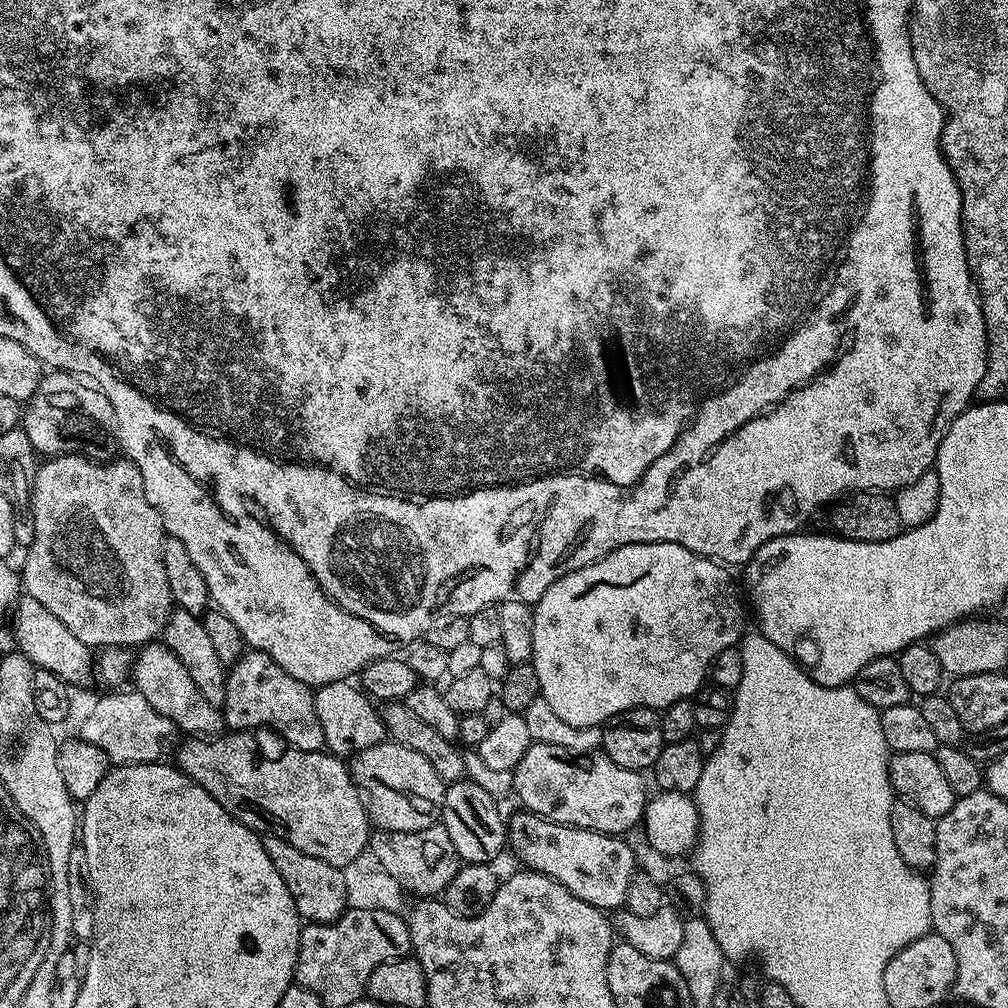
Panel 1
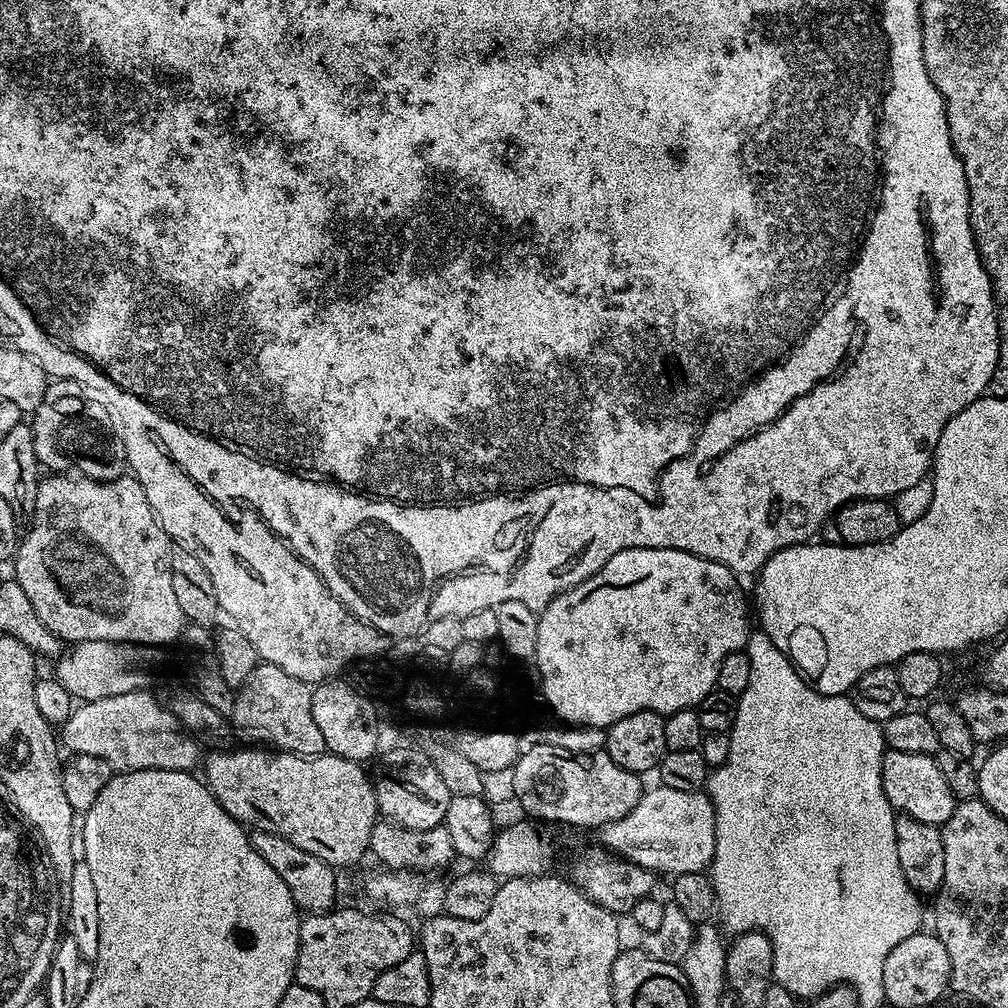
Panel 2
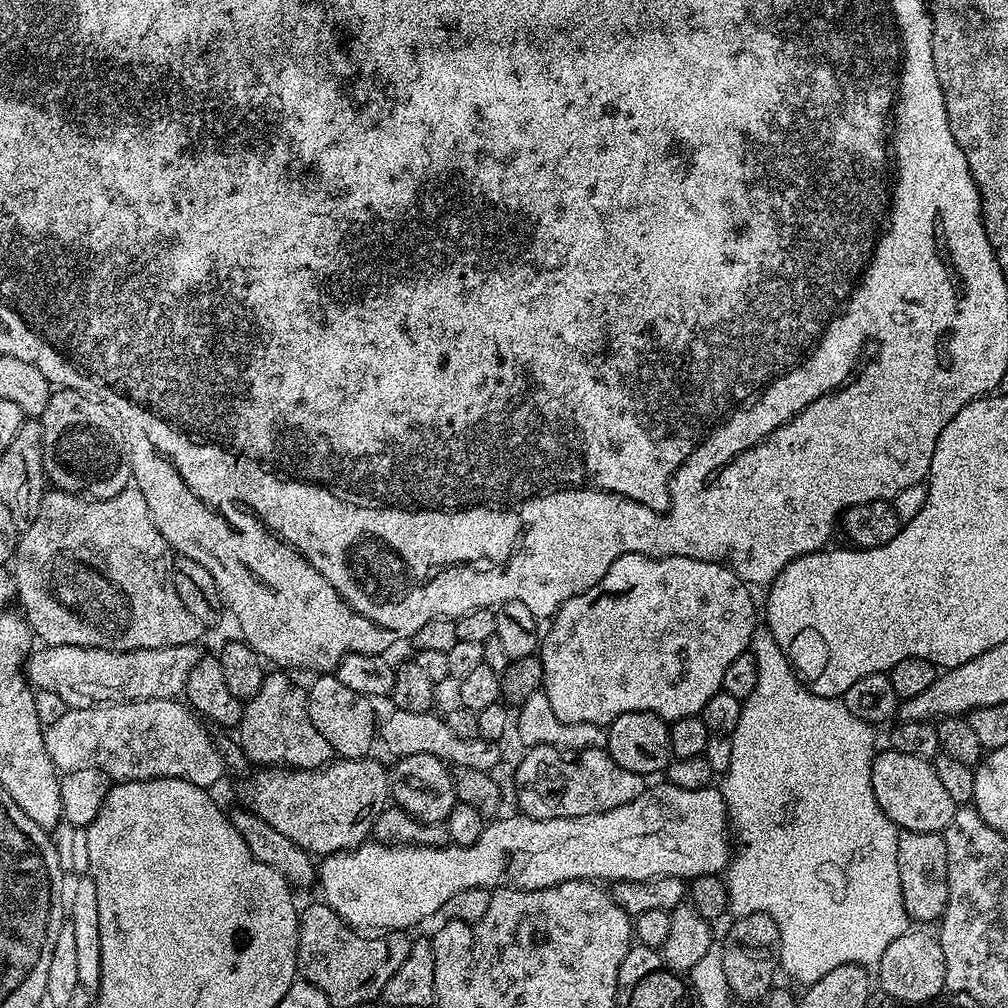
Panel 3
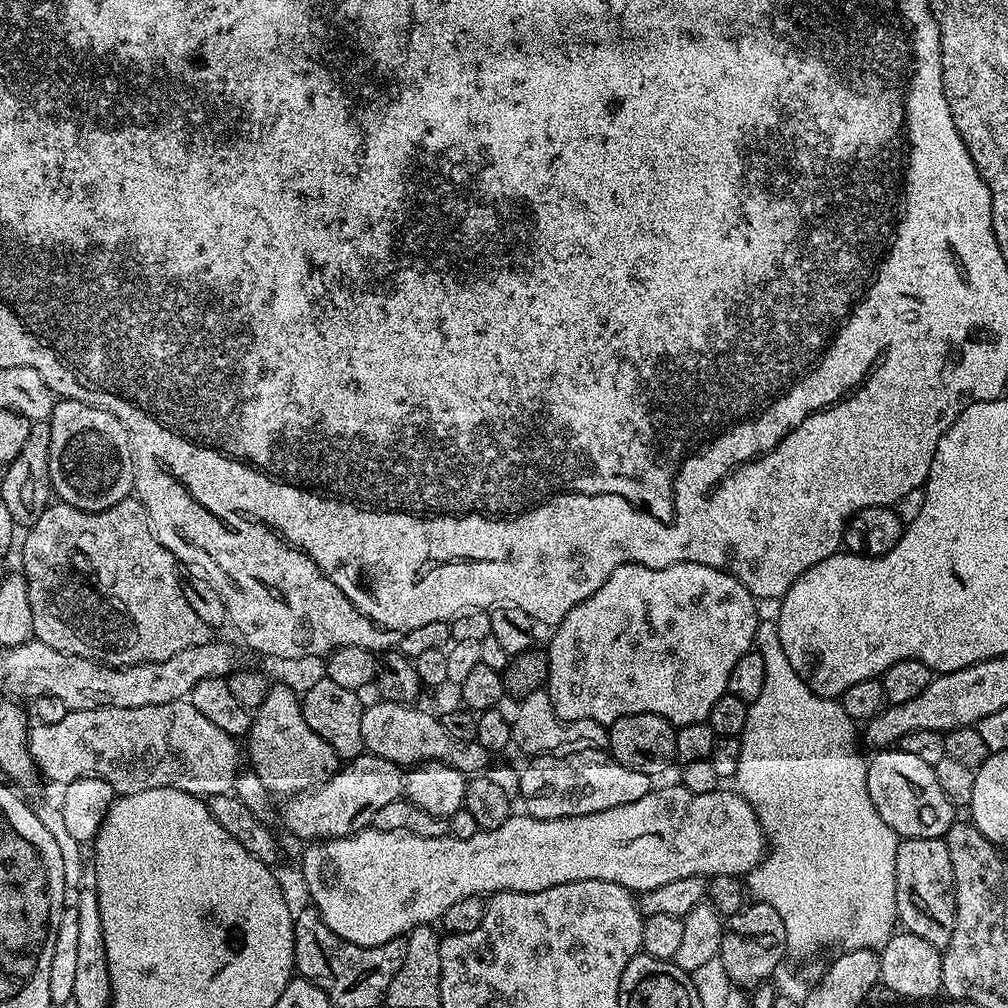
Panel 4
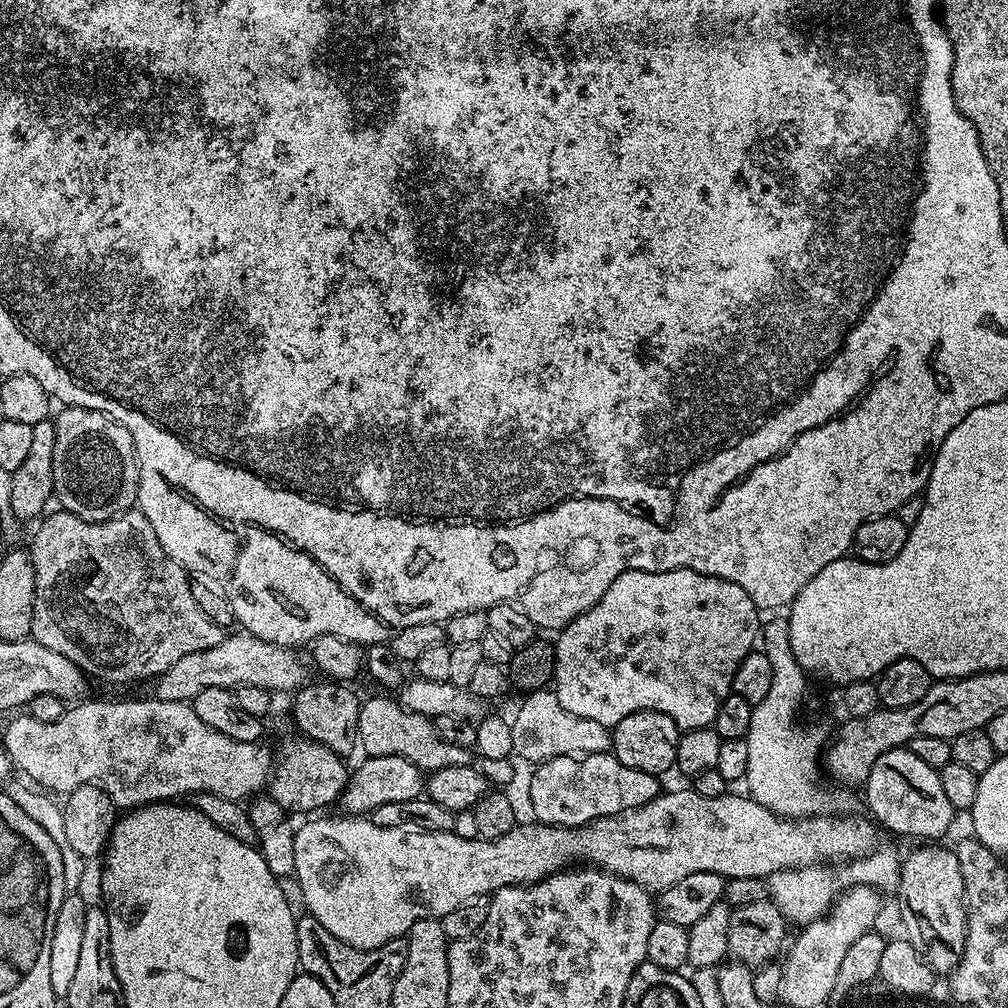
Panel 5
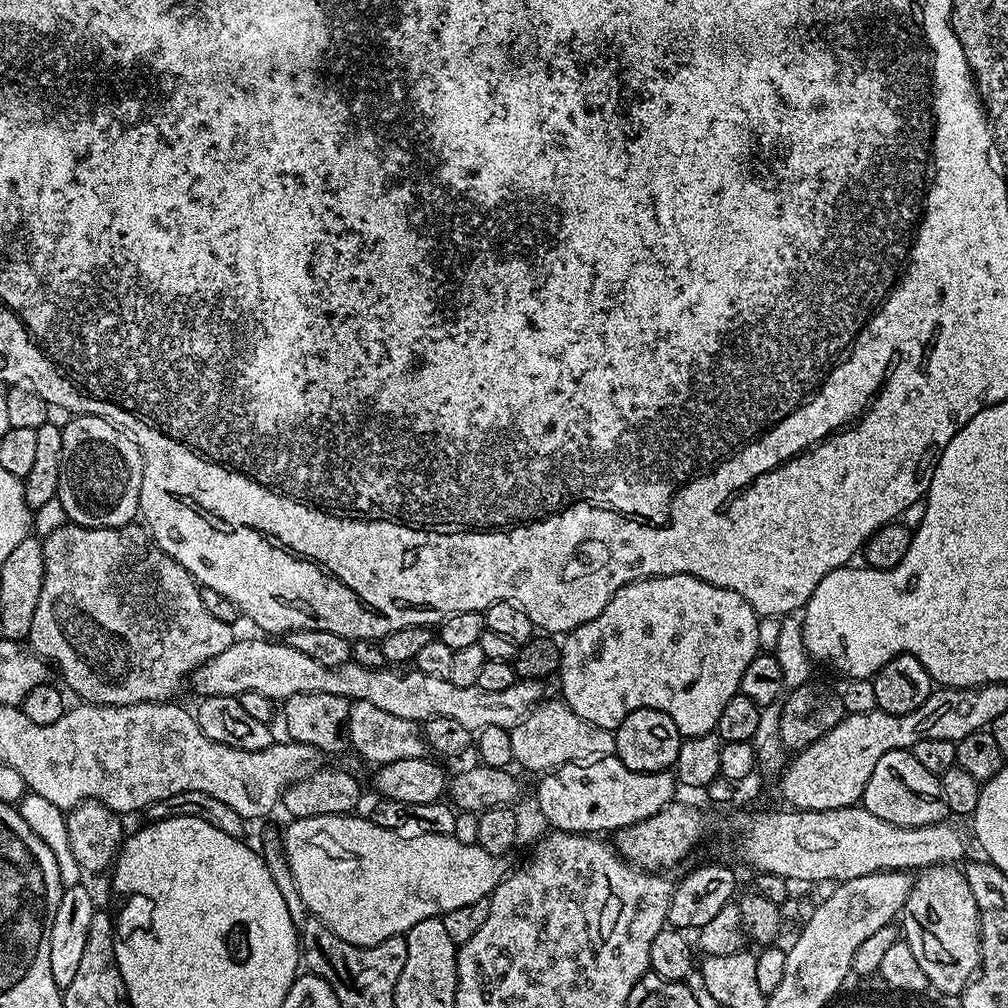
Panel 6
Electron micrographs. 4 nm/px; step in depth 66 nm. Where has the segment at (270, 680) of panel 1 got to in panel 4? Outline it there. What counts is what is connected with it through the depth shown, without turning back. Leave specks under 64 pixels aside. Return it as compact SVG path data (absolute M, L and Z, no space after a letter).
M273 683L266 694L266 702L254 710L246 737L246 756L252 759L252 768L261 786L268 792L277 792L280 798L310 792L328 781L342 767L334 746L306 726L300 702L301 697L294 689Z

